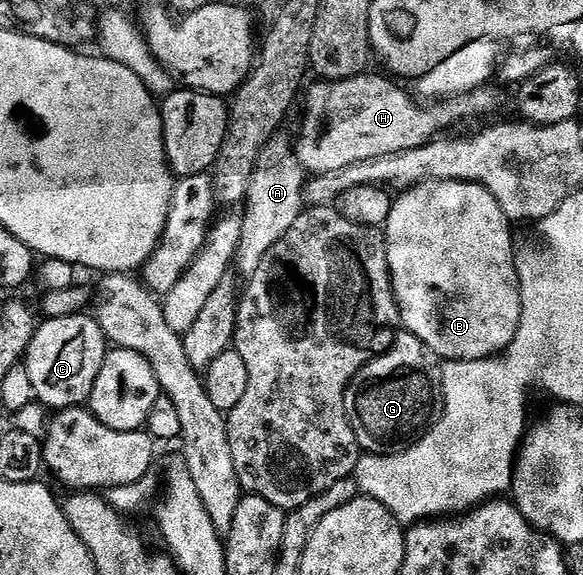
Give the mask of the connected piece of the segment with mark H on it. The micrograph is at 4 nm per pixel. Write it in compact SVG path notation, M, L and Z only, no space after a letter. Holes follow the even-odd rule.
M366 71L351 79L318 80L317 85L308 86L309 94L307 89L303 97L305 126L295 146L297 160L306 174L343 171L343 167L351 167L355 163L367 163L371 159L383 159L387 155L421 148L449 131L444 129L461 125L472 117L485 117L501 105L501 93L494 87L476 89L467 95L447 97L443 101L418 103L397 86L400 84L396 80L385 77L376 77L373 71ZM317 117L321 120L318 137Z

